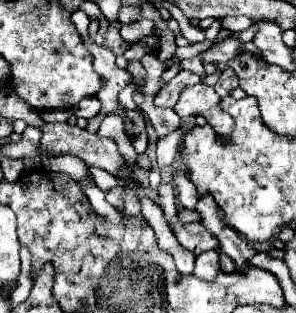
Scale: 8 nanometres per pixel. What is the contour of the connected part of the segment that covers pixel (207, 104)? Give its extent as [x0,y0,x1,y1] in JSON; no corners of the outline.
[175,84,235,140]

